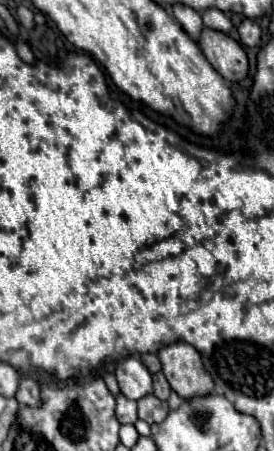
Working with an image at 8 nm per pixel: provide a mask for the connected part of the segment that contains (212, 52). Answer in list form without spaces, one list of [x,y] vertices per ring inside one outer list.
[[[204,29],[198,45],[200,45],[204,57],[208,59],[208,63],[212,63],[212,67],[226,81],[236,83],[236,81],[242,81],[248,77],[250,65],[248,65],[246,51],[230,35],[212,31],[212,29]]]

